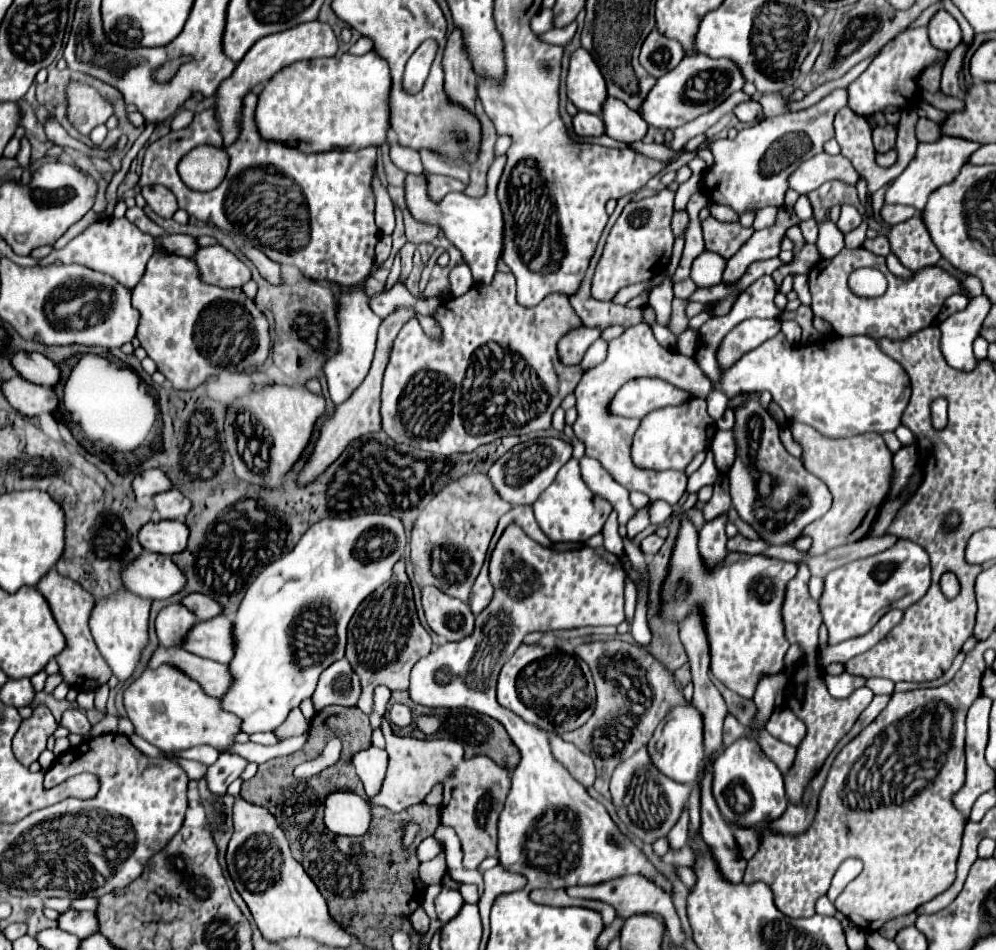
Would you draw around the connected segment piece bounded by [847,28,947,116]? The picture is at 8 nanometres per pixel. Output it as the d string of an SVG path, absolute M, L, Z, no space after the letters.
M927 28L903 30L901 34L897 34L897 38L893 38L889 44L885 44L883 50L879 52L879 56L869 64L869 68L853 84L847 86L849 108L853 112L857 112L859 116L869 116L869 114L881 112L887 106L915 108L917 106L915 102L921 100L917 80L927 66L931 66L939 60L947 60L947 52L941 52L931 46Z

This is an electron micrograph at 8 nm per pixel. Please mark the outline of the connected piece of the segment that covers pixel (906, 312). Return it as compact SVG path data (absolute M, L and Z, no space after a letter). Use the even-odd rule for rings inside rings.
M843 248L831 260L821 260L815 268L811 268L809 290L811 290L811 296L813 296L813 302L811 302L813 314L827 320L839 336L859 336L859 334L863 334L863 336L871 336L873 340L881 340L881 338L905 340L911 334L927 328L935 320L943 302L951 294L961 294L961 284L959 284L957 278L953 278L951 274L947 274L945 270L935 268L935 266L919 270L919 272L913 274L913 278L903 280L903 278L893 276L887 270L883 256L875 256L875 254L867 252L865 248L855 248L855 250ZM863 266L877 268L885 274L885 278L889 282L889 288L883 296L879 296L879 298L859 298L849 290L849 286L847 286L849 274L857 268L863 268Z

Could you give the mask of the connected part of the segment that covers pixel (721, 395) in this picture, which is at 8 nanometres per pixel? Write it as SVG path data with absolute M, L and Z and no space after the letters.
M711 388L711 392L707 394L707 406L709 406L709 416L713 420L719 420L723 416L723 412L727 410L727 394L723 390Z

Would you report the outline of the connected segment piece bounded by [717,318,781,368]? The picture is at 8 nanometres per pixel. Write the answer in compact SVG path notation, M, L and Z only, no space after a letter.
M779 318L775 320L745 320L737 324L719 344L717 360L721 368L733 366L743 354L755 350L765 340L773 338L781 330Z

